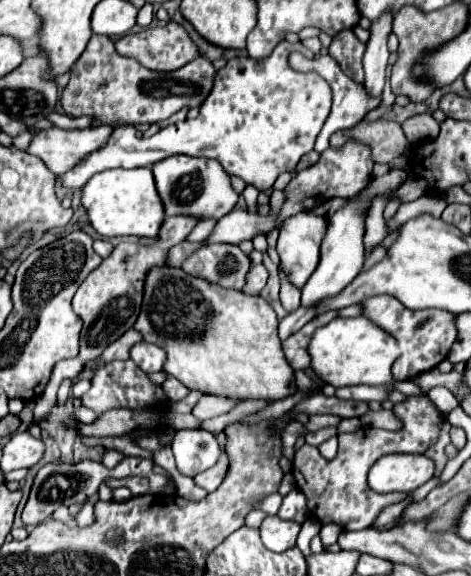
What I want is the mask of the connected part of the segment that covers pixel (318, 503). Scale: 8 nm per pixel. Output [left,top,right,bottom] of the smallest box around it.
[292,397,440,531]

